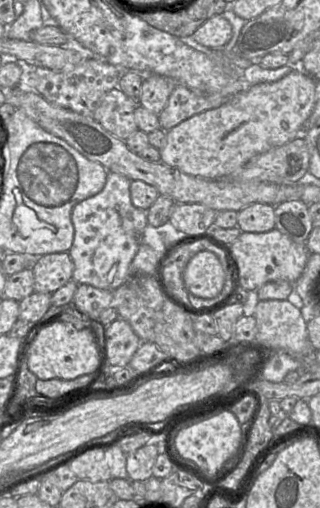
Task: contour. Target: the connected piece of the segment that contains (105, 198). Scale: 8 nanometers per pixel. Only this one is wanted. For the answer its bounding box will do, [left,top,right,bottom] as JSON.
[68,172,148,291]

